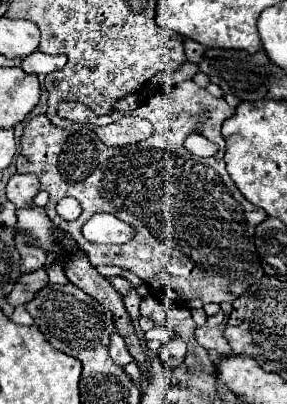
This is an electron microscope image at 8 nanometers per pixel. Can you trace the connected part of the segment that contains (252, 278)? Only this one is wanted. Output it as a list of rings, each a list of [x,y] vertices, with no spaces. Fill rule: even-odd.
[[[193,80],[179,84],[177,88],[171,90],[161,90],[149,96],[149,100],[143,102],[133,112],[123,112],[123,115],[139,116],[145,118],[155,126],[155,132],[151,138],[147,138],[141,144],[125,146],[125,148],[107,148],[97,134],[93,132],[65,132],[49,122],[45,114],[39,114],[31,118],[23,130],[21,136],[21,152],[17,156],[17,172],[31,172],[37,174],[41,182],[41,190],[49,192],[49,204],[45,206],[51,222],[65,232],[77,242],[81,250],[87,252],[87,258],[93,266],[99,264],[113,264],[127,268],[135,272],[151,292],[165,292],[161,298],[167,298],[183,308],[201,308],[207,302],[233,302],[237,300],[247,288],[257,284],[257,280],[263,278],[263,268],[255,250],[255,228],[261,224],[261,220],[267,218],[267,214],[253,206],[243,194],[237,190],[233,184],[231,176],[225,170],[223,162],[223,150],[225,150],[225,140],[221,136],[221,124],[235,114],[235,108],[231,108],[223,98],[213,98],[205,88],[199,88]],[[203,114],[207,114],[201,124],[197,122]],[[191,132],[199,132],[211,142],[219,144],[219,154],[213,158],[197,158],[191,156],[183,142]],[[63,196],[73,196],[81,204],[81,216],[73,222],[65,222],[63,218],[57,216],[55,204]],[[97,212],[109,212],[119,216],[121,220],[127,220],[135,230],[135,240],[129,240],[121,245],[93,244],[81,236],[81,226],[85,220],[89,220]]]

